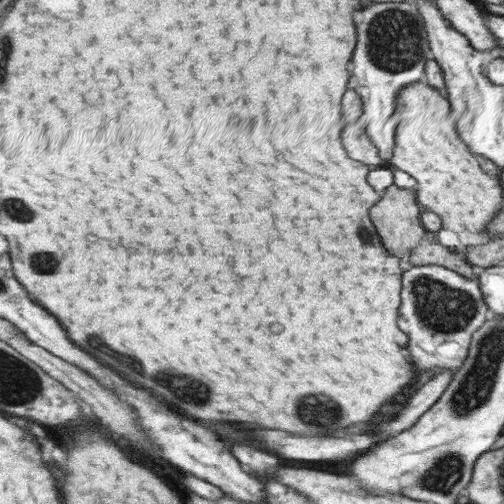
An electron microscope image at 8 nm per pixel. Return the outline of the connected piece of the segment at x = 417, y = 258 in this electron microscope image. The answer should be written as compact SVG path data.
M424 237L419 245L413 247L408 254L408 260L413 266L436 266L447 267L448 270L455 271L456 274L463 275L464 278L477 281L471 273L470 264L457 257L456 252L442 246L432 237Z

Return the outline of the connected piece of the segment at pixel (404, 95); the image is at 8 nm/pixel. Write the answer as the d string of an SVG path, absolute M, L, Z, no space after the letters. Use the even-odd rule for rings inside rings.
M424 80L417 81L401 88L393 113L397 113L399 122L395 130L392 168L415 179L419 206L437 214L441 228L454 232L463 246L490 242L493 237L489 237L484 229L503 205L501 186L477 166L467 145L457 138L457 132L449 122L447 100Z

